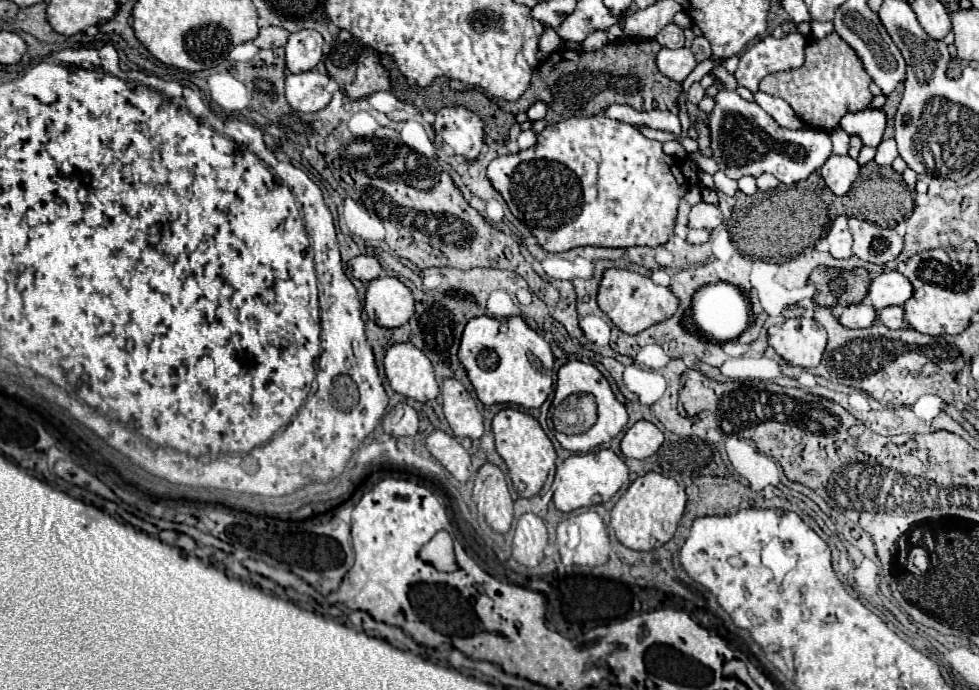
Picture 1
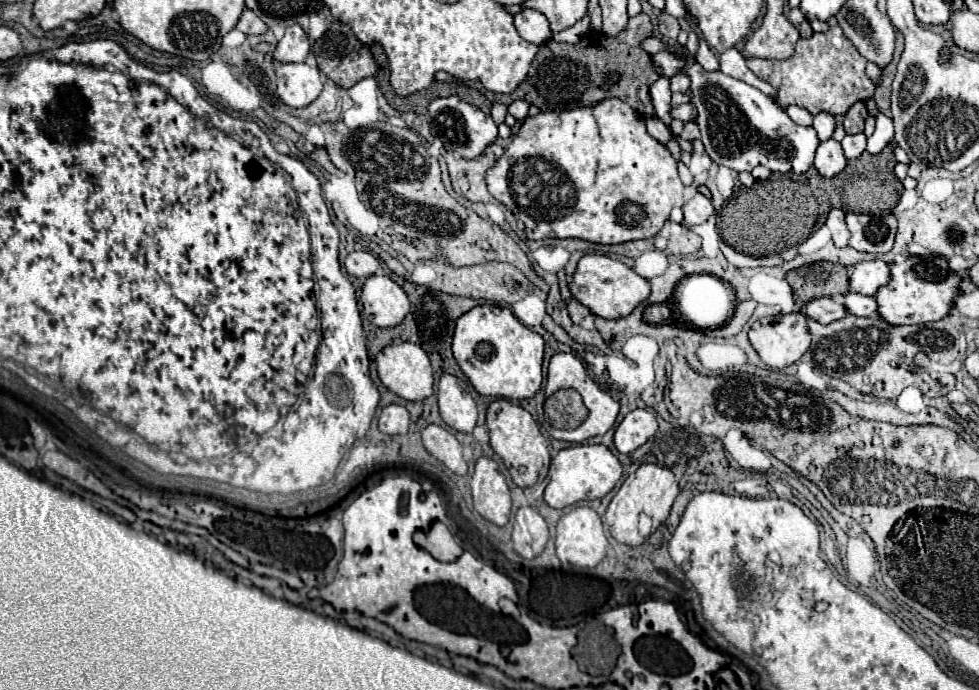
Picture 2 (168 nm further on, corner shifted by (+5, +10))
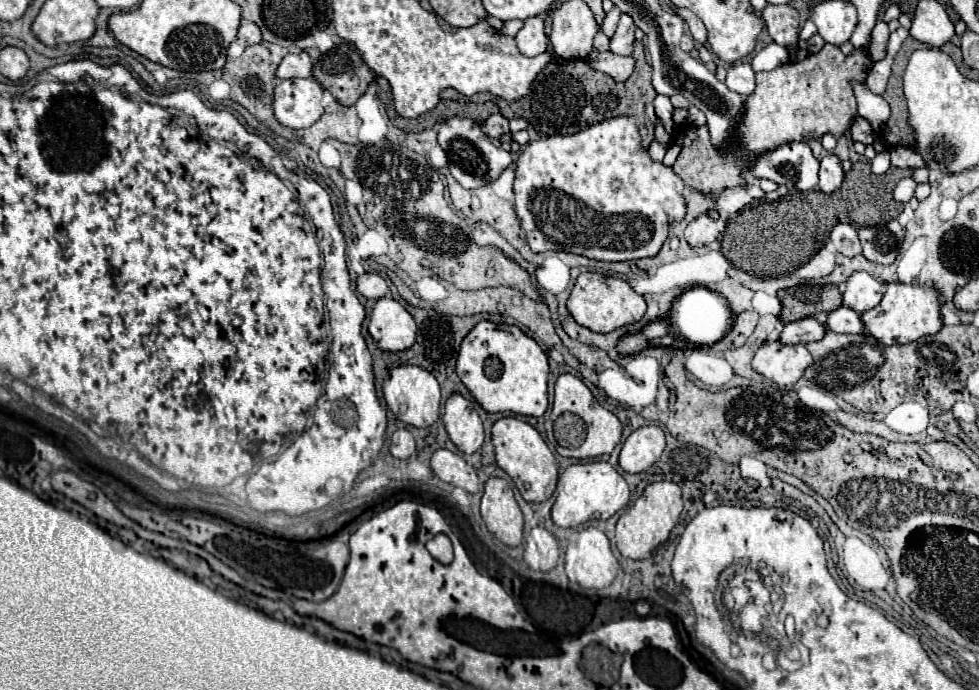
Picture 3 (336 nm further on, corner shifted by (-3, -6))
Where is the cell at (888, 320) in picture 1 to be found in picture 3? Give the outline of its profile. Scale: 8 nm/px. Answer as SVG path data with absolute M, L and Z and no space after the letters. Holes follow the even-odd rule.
M839 306L837 310L829 312L825 320L827 330L835 334L861 334L863 332L863 322L857 312L853 312L847 306Z

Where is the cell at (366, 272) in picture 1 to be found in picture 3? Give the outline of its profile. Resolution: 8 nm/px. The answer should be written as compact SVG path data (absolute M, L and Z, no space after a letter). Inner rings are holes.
M363 274L357 278L357 292L367 300L379 300L389 292L389 288L379 274Z

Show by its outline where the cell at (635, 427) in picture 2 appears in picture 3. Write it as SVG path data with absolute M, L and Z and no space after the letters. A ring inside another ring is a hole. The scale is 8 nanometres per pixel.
M643 426L623 442L619 466L629 474L643 472L661 458L663 448L665 448L663 430L659 426Z

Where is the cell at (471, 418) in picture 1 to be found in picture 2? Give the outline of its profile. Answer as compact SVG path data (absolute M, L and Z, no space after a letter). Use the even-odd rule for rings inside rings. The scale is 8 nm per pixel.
M443 374L437 384L439 414L457 432L473 432L477 424L477 404L473 396L461 388L459 378Z

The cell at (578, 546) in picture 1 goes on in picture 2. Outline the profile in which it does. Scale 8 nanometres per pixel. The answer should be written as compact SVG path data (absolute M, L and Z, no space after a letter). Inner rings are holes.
M577 506L557 522L557 556L577 566L599 564L609 548L599 514L589 506Z

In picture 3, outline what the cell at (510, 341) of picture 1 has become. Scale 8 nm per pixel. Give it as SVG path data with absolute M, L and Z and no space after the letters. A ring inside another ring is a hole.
M479 322L465 338L457 358L457 374L471 396L487 412L543 416L547 410L549 364L541 346L517 326Z

